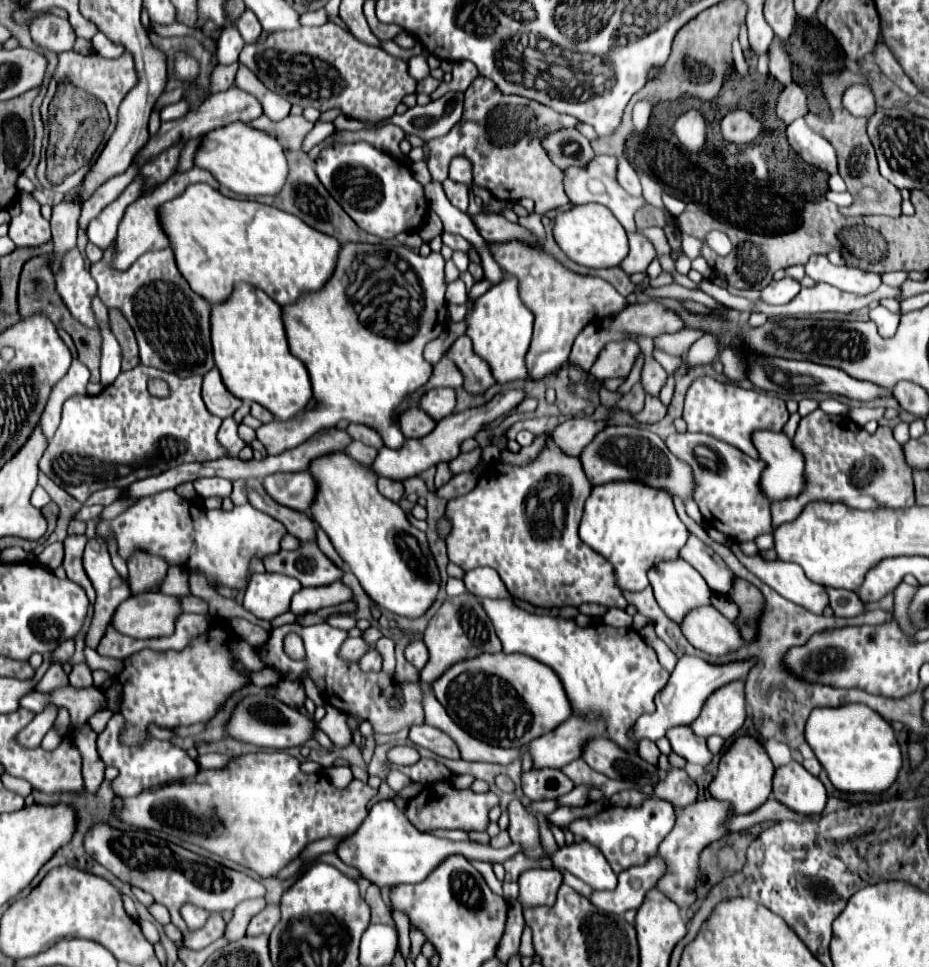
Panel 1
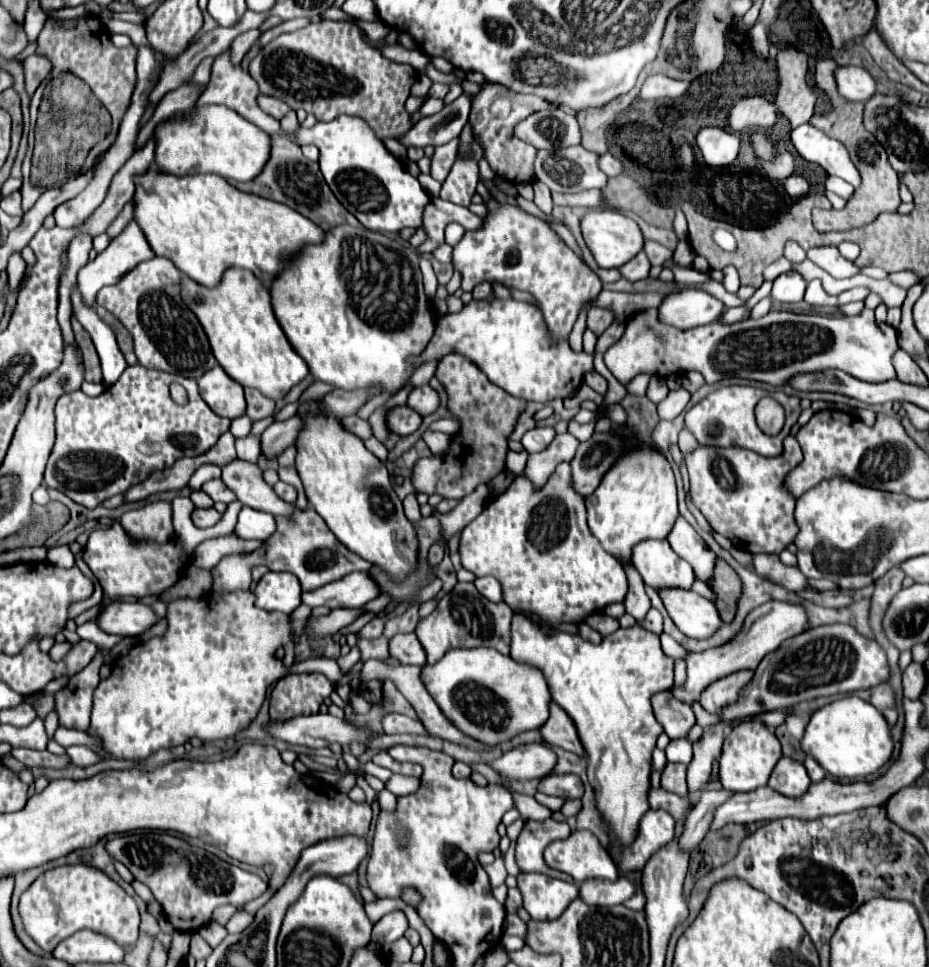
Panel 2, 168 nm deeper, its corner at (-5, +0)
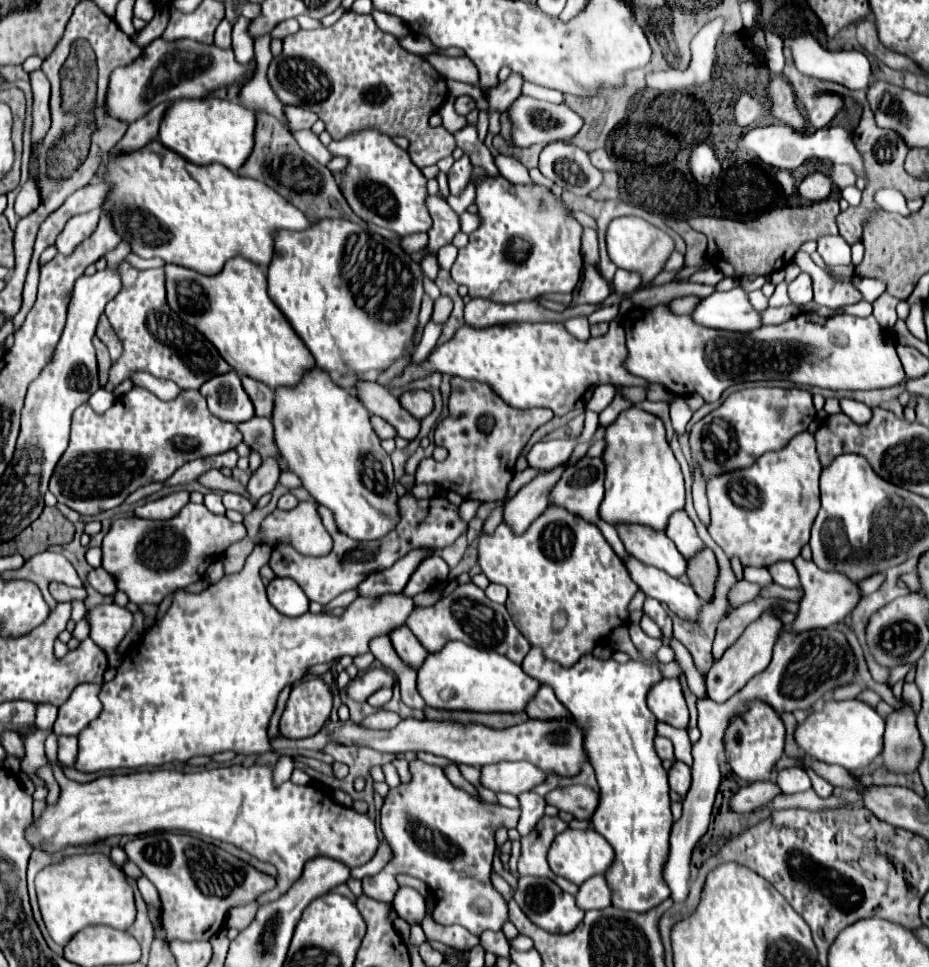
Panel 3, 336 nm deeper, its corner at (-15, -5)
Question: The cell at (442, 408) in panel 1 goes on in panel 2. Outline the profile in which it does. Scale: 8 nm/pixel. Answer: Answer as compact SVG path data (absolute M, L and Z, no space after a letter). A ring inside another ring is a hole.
M423 385L423 387L415 387L407 399L407 405L411 409L415 409L417 413L421 413L423 417L425 415L431 415L439 409L439 393L429 387L429 385Z

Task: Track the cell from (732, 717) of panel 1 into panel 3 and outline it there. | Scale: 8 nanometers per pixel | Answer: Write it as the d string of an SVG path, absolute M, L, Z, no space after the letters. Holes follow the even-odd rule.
M767 608L755 622L751 622L745 632L737 638L737 642L719 658L715 660L715 664L711 666L709 674L707 674L707 696L715 702L725 702L729 700L735 692L739 692L747 680L751 680L751 676L763 672L763 668L767 668L767 664L771 662L771 650L773 644L779 636L779 630L783 626L783 622L777 616L777 610L781 608Z

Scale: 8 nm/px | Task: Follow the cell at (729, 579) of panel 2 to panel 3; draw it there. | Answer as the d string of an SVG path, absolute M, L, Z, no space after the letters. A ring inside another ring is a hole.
M709 548L699 550L697 556L687 560L687 576L691 580L695 594L701 600L709 602L713 596L715 576L717 576L717 562L715 562L715 556Z

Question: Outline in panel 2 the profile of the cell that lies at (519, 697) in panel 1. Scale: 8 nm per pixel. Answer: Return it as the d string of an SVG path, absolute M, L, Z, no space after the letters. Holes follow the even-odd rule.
M495 649L447 651L435 665L423 667L421 679L453 725L487 745L499 745L511 741L519 733L541 729L549 719L553 697L545 675L537 667L517 663Z

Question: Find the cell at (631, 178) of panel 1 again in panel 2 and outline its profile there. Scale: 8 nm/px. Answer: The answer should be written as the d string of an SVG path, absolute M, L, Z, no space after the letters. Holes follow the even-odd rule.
M611 153L601 155L601 171L605 171L607 177L619 177L625 173L623 163L619 159L615 159Z

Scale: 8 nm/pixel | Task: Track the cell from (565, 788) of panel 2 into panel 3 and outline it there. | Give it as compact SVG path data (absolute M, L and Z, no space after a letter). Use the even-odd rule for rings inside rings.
M567 786L551 790L545 800L555 808L573 814L575 820L589 820L599 804L599 794L589 786Z

